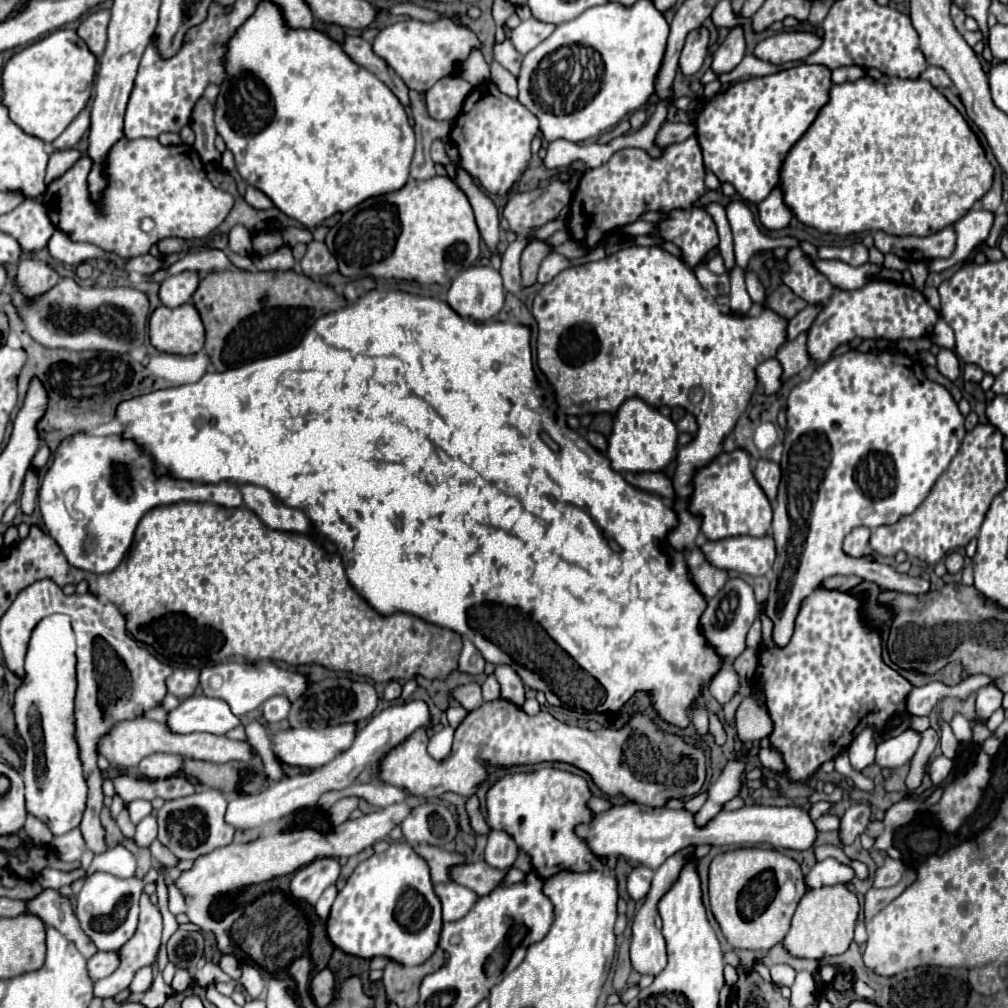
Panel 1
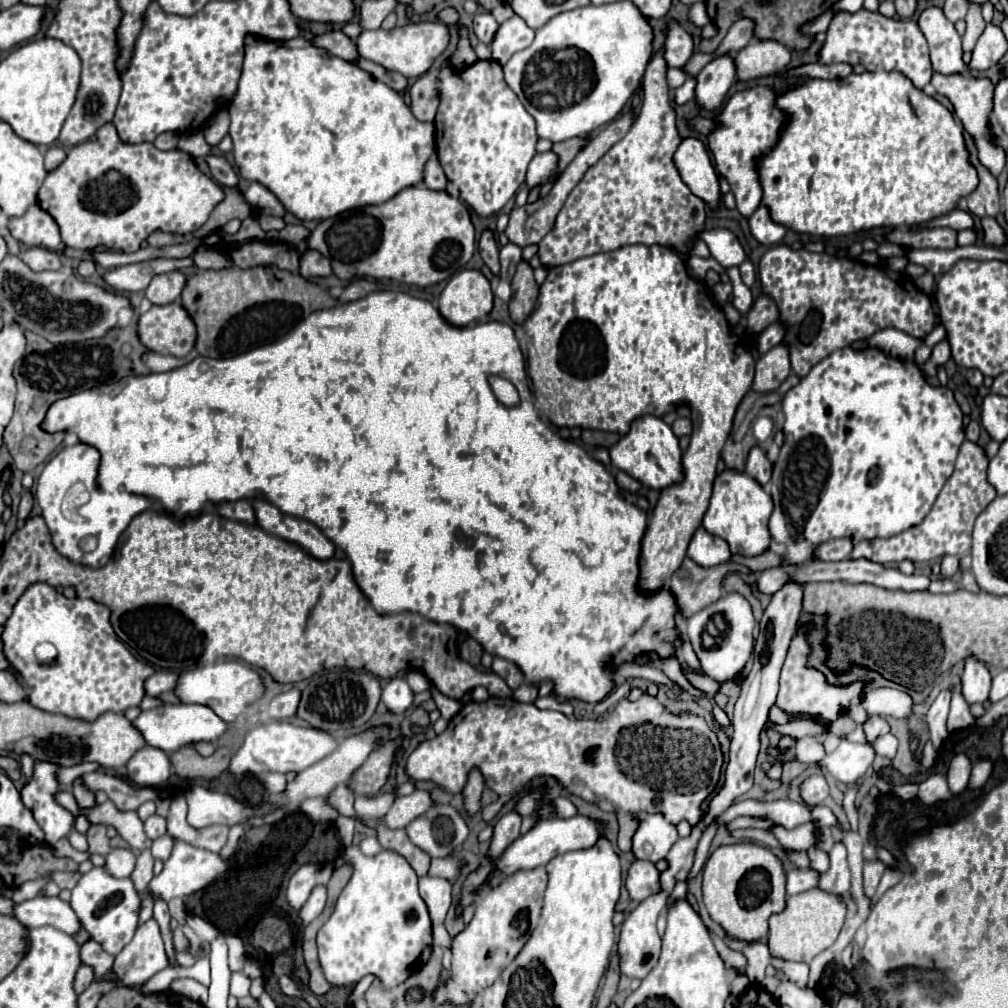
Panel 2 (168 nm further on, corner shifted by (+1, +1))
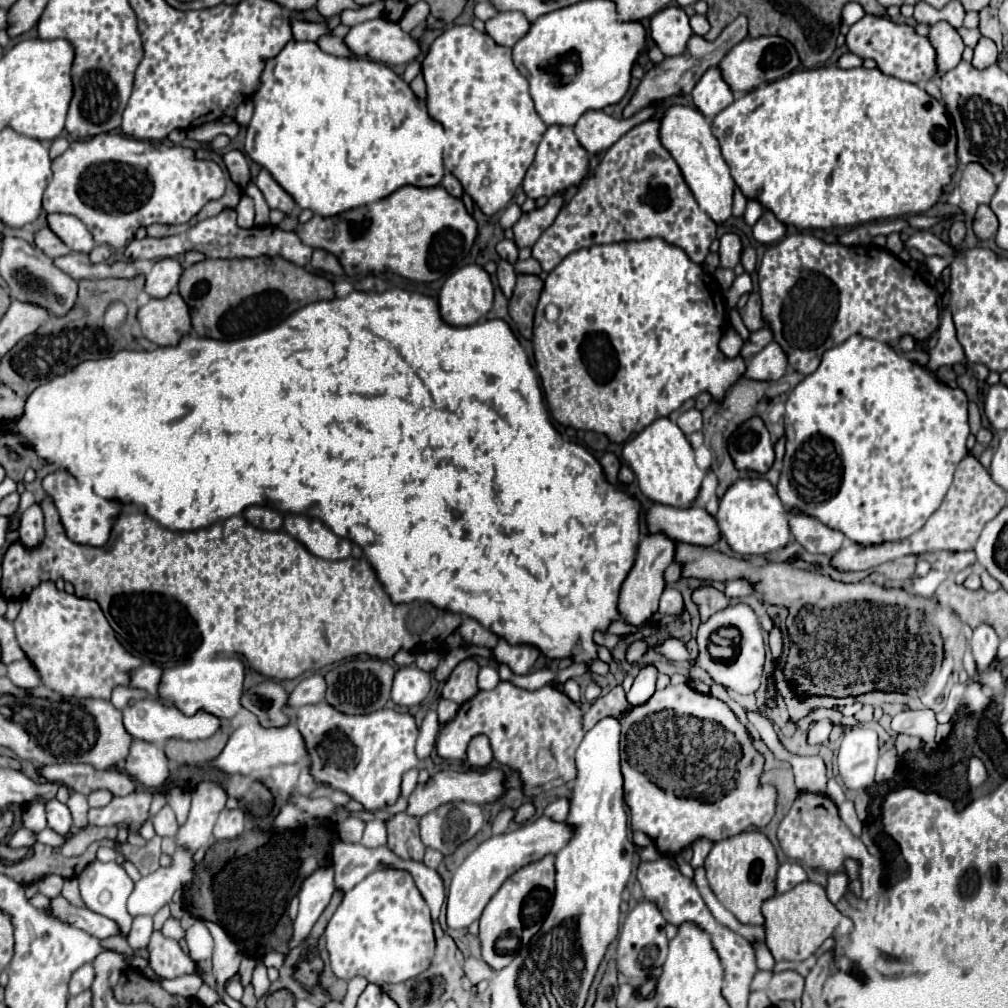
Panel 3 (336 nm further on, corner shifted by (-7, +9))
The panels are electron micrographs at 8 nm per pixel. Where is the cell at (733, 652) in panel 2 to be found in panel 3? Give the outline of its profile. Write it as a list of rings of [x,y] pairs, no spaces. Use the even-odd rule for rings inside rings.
[[[739,603],[739,605],[731,605],[719,613],[715,613],[707,623],[701,623],[699,625],[699,631],[697,631],[697,645],[699,645],[699,657],[697,657],[697,665],[701,669],[705,669],[711,679],[727,689],[733,689],[741,695],[755,695],[755,691],[759,689],[761,685],[761,679],[763,679],[763,667],[765,667],[765,657],[767,657],[767,651],[765,651],[765,641],[763,641],[763,633],[761,633],[761,627],[759,627],[759,621],[757,621],[757,615],[753,613],[753,609],[745,603]],[[721,627],[735,627],[737,633],[741,635],[741,641],[737,645],[737,651],[733,655],[731,661],[717,661],[709,655],[707,651],[707,645],[709,645],[709,635],[715,633],[717,629]]]

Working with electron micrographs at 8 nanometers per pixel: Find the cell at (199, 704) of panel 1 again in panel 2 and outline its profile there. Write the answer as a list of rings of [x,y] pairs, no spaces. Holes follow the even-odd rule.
[[[181,703],[161,705],[161,707],[155,707],[155,709],[143,711],[133,721],[133,725],[143,733],[147,745],[159,747],[167,753],[171,753],[171,751],[175,751],[183,745],[195,743],[195,741],[215,741],[227,729],[227,723],[221,721],[221,717],[217,717],[217,713],[213,713],[213,709],[209,709],[207,705],[181,705]]]

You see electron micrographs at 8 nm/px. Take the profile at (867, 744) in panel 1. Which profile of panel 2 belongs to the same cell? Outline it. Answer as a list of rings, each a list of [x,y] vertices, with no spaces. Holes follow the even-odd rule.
[[[869,715],[867,721],[861,725],[863,731],[865,731],[865,737],[867,737],[867,743],[871,745],[879,735],[885,735],[889,731],[889,723],[879,717],[879,715]]]

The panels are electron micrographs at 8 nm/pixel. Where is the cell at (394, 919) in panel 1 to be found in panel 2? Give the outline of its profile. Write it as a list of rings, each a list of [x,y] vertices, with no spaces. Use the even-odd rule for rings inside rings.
[[[347,847],[343,859],[353,865],[353,875],[345,889],[341,891],[333,915],[317,933],[319,961],[329,983],[335,987],[345,983],[357,983],[367,973],[373,973],[381,979],[383,987],[395,987],[405,981],[409,975],[419,971],[431,955],[431,919],[425,901],[419,895],[419,877],[413,873],[413,867],[405,857],[393,851],[381,851],[379,855],[367,857],[357,847]]]

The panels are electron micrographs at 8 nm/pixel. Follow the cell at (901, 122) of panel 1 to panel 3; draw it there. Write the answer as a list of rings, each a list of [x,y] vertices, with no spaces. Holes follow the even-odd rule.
[[[819,67],[819,69],[807,69],[807,71],[795,71],[787,77],[781,77],[773,83],[767,83],[763,87],[757,87],[739,99],[735,99],[727,109],[723,109],[717,117],[713,117],[713,129],[721,145],[725,145],[723,159],[727,161],[731,169],[731,177],[735,179],[737,187],[743,191],[747,199],[757,199],[767,211],[771,211],[783,225],[793,225],[797,229],[831,229],[831,227],[855,227],[867,221],[877,219],[891,219],[891,217],[903,217],[903,215],[915,215],[923,213],[929,207],[933,207],[939,197],[943,195],[943,187],[951,183],[951,177],[955,173],[957,165],[957,153],[955,153],[955,129],[949,123],[945,105],[937,99],[929,97],[923,89],[919,89],[913,83],[901,81],[897,77],[883,75],[879,69],[841,69],[841,67]]]

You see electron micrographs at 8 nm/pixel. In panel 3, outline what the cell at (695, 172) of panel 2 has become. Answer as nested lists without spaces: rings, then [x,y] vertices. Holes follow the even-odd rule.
[[[671,105],[665,107],[661,119],[659,119],[659,133],[661,133],[661,143],[663,147],[671,153],[671,157],[677,161],[681,167],[681,173],[699,203],[699,207],[717,223],[725,223],[731,217],[731,203],[733,203],[733,191],[735,191],[735,181],[729,173],[729,165],[725,163],[719,141],[711,133],[709,121],[693,107],[687,105]]]

